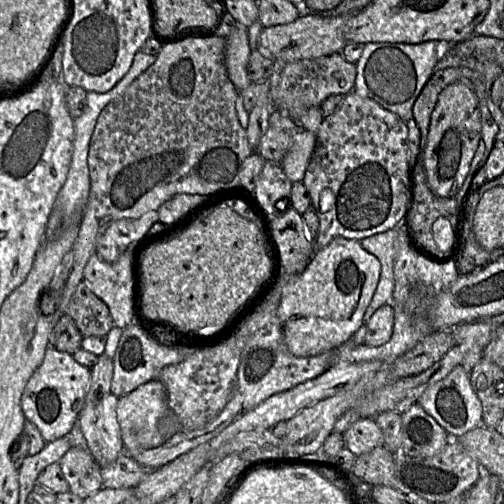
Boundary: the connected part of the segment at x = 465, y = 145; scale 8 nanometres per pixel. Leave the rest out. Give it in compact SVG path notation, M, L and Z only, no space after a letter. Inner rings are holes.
M456 82L440 92L431 114L424 152L427 183L435 195L453 197L463 185L481 138L481 126L479 99L472 88Z

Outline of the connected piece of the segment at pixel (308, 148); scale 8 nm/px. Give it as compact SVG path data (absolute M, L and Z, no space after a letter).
M301 130L280 165L292 183L302 182L316 145L316 135Z

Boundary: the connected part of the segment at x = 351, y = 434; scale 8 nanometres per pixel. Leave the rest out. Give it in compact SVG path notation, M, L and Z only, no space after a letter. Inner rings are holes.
M362 417L343 433L345 447L355 456L383 445L383 434L373 417Z

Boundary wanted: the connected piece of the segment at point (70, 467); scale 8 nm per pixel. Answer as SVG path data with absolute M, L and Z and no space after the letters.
M83 443L74 444L60 459L59 465L69 492L84 500L101 489L101 467Z

